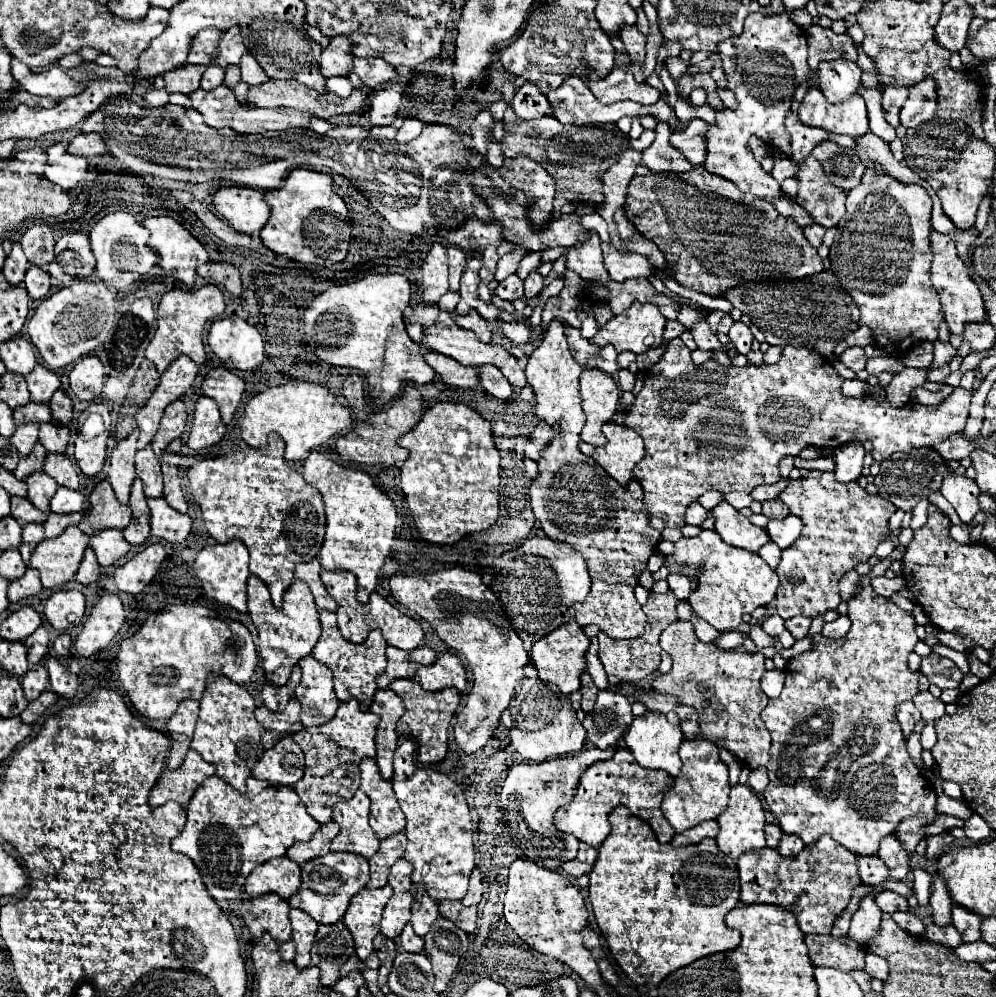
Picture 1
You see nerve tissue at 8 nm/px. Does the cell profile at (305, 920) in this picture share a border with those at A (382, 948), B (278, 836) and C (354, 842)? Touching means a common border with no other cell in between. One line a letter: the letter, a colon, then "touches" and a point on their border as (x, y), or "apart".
A: apart
B: apart
C: apart

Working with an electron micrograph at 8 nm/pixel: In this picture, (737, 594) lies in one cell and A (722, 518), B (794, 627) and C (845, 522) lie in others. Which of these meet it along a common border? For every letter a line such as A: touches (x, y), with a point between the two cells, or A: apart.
A: touches (731, 545)
B: apart
C: touches (777, 585)

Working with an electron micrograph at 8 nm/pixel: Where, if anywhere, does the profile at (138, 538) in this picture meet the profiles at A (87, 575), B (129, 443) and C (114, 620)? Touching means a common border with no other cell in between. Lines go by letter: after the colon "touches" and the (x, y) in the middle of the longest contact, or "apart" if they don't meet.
A: apart
B: touches (130, 490)
C: apart

